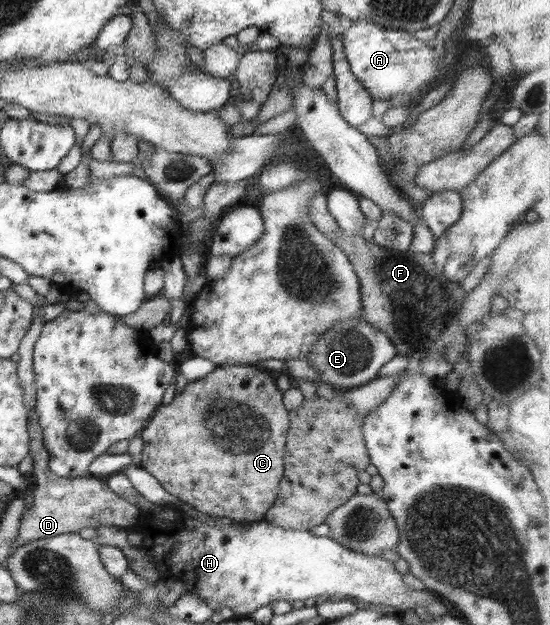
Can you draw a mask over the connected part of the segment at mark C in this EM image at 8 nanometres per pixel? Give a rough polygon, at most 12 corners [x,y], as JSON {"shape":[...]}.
{"shape":[[216,366],[161,404],[139,466],[261,521],[290,420],[276,377]]}

